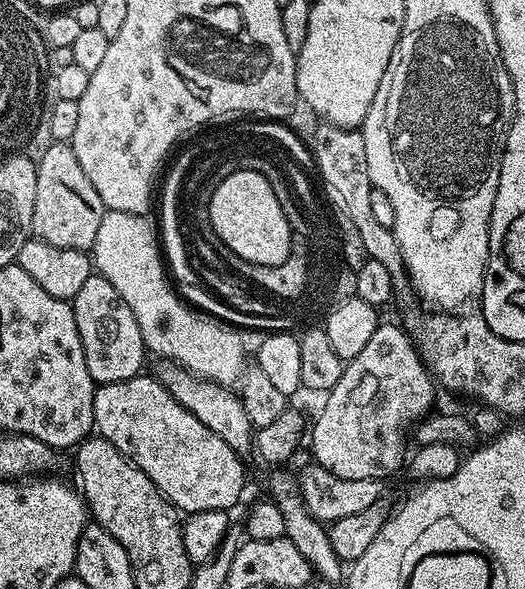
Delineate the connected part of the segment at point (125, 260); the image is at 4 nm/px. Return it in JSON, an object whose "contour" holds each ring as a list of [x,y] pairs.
{"contour":[[[105,211],[102,223],[98,225],[98,238],[94,238],[94,246],[90,250],[91,259],[94,261],[94,268],[99,275],[106,278],[106,282],[110,282],[110,286],[114,286],[114,290],[118,290],[118,294],[122,294],[122,302],[126,302],[126,306],[130,306],[130,310],[134,310],[134,318],[138,318],[138,330],[142,330],[142,338],[144,339],[145,349],[149,353],[152,352],[156,356],[164,356],[169,361],[175,362],[184,368],[187,372],[192,372],[199,376],[201,380],[212,380],[215,384],[225,386],[235,385],[235,380],[245,375],[246,363],[244,364],[244,336],[245,333],[234,324],[222,320],[217,316],[212,316],[208,312],[201,311],[199,308],[189,306],[181,299],[180,293],[174,287],[173,281],[170,279],[169,269],[166,267],[165,257],[162,255],[161,237],[158,235],[158,228],[155,223],[151,224],[148,216],[139,216],[138,214],[126,214],[125,212],[109,212]]]}

